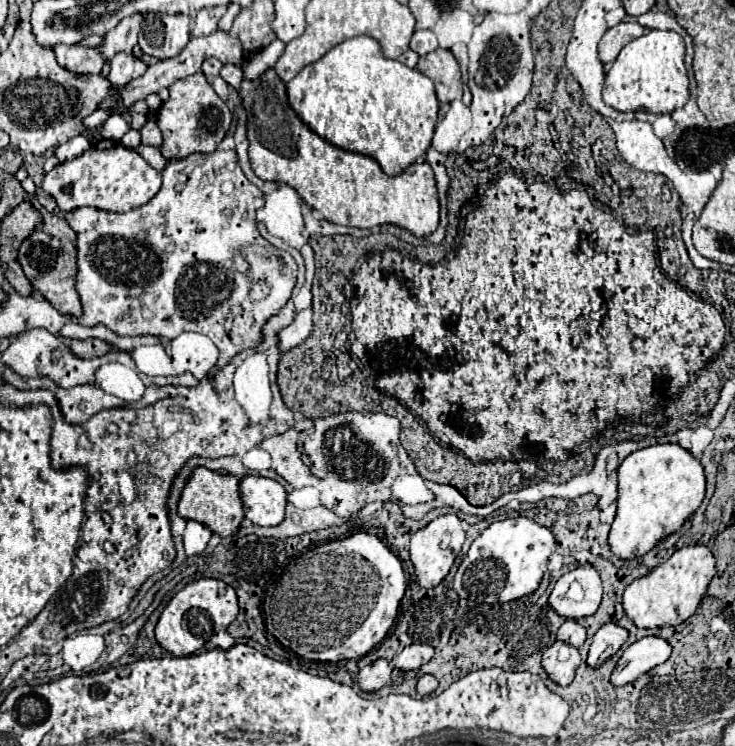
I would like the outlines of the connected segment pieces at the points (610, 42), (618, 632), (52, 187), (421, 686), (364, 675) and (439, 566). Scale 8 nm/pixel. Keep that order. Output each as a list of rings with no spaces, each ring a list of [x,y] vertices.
[[[620,22],[616,24],[614,28],[610,28],[604,38],[600,40],[600,46],[598,46],[598,54],[600,54],[600,60],[610,66],[618,52],[632,40],[636,40],[638,36],[642,36],[646,32],[644,26],[640,26],[638,22]]]
[[[608,622],[604,624],[596,634],[594,640],[590,644],[590,652],[588,652],[588,664],[590,666],[600,666],[604,660],[612,658],[620,646],[628,640],[628,630],[618,626],[616,622]]]
[[[114,140],[94,142],[82,156],[62,162],[52,168],[44,180],[42,190],[50,194],[58,208],[72,212],[82,206],[92,206],[106,212],[130,212],[146,204],[160,190],[160,172],[154,170],[140,154]]]
[[[432,674],[422,676],[422,678],[418,680],[418,686],[416,686],[416,690],[418,690],[420,696],[428,696],[428,694],[432,694],[436,688],[438,688],[438,680],[436,680]]]
[[[378,658],[372,664],[366,664],[360,672],[358,672],[358,684],[364,692],[376,692],[380,690],[384,684],[388,684],[390,680],[390,664],[384,658]]]
[[[456,514],[438,516],[428,526],[424,526],[416,534],[412,534],[412,538],[410,538],[410,560],[414,564],[418,584],[422,588],[438,586],[444,580],[444,576],[450,572],[462,544],[464,544],[464,530],[462,530],[460,518]]]

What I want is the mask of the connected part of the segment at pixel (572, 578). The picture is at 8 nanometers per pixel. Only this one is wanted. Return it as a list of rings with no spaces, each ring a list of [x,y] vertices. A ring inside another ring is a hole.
[[[578,566],[566,572],[550,592],[550,606],[564,618],[596,614],[602,600],[602,580],[594,566]]]

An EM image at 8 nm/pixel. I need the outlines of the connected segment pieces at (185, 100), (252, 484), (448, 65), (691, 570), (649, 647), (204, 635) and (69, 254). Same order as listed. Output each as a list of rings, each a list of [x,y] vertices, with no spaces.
[[[202,72],[192,74],[190,78],[180,78],[170,86],[170,98],[160,106],[156,124],[162,130],[160,152],[166,160],[182,160],[190,154],[214,152],[224,140],[232,122],[232,114],[224,100],[216,96],[210,82]]]
[[[246,474],[240,478],[244,514],[258,526],[278,526],[284,518],[286,490],[272,478]]]
[[[438,48],[438,50],[422,56],[418,62],[418,70],[436,84],[436,96],[442,104],[462,98],[460,68],[450,50]]]
[[[694,544],[678,548],[666,562],[662,562],[660,566],[652,568],[646,576],[640,576],[626,586],[622,596],[624,612],[638,628],[678,626],[680,622],[684,622],[694,614],[714,574],[716,574],[716,562],[706,546]]]
[[[644,636],[638,642],[630,644],[622,658],[618,660],[614,672],[612,672],[612,684],[624,686],[628,682],[634,682],[644,672],[652,670],[658,664],[664,664],[670,658],[672,646],[660,636]]]
[[[200,578],[186,584],[166,604],[156,624],[156,640],[164,650],[176,656],[190,656],[196,650],[200,650],[204,642],[210,640],[212,628],[214,628],[214,634],[218,630],[224,630],[228,624],[234,622],[236,614],[238,614],[238,600],[236,600],[234,588],[220,580]]]
[[[40,208],[42,222],[34,228],[34,232],[22,242],[18,252],[18,262],[30,284],[40,290],[40,294],[60,312],[66,316],[80,316],[82,304],[78,292],[74,290],[74,274],[76,274],[76,232],[66,224],[64,218]]]

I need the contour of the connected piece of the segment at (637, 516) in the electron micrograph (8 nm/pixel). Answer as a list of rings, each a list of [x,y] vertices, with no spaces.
[[[654,444],[632,452],[618,466],[618,514],[610,530],[610,548],[630,560],[644,556],[660,538],[676,532],[704,500],[704,466],[678,444]]]

